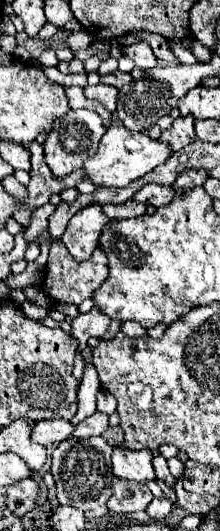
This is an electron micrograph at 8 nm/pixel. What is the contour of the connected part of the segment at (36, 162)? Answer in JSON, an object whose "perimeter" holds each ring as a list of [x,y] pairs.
{"perimeter":[[[31,142],[29,146],[31,153],[31,171],[29,181],[29,196],[27,196],[27,206],[29,208],[39,208],[43,204],[49,202],[51,194],[57,194],[65,188],[75,188],[79,180],[85,180],[85,172],[77,170],[67,178],[55,178],[49,170],[49,166],[45,164],[43,146],[37,142]]]}

